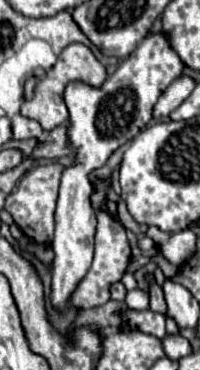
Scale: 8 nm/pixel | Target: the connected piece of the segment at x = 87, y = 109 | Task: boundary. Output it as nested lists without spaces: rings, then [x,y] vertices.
[[[155,32],[145,36],[137,48],[117,66],[117,70],[107,76],[103,86],[95,88],[85,82],[69,82],[65,88],[65,104],[69,110],[69,120],[67,120],[67,142],[69,148],[73,150],[75,162],[63,170],[61,176],[61,186],[59,186],[59,198],[57,198],[57,210],[55,210],[55,238],[51,242],[55,258],[53,258],[53,286],[51,286],[51,302],[59,308],[63,308],[77,282],[87,274],[91,260],[93,260],[93,238],[97,232],[97,210],[93,210],[91,204],[91,194],[93,194],[93,184],[91,184],[91,174],[99,170],[107,158],[125,142],[133,140],[153,118],[153,108],[161,96],[161,92],[183,72],[183,62],[177,58],[177,52],[169,46],[169,38],[165,34]]]

